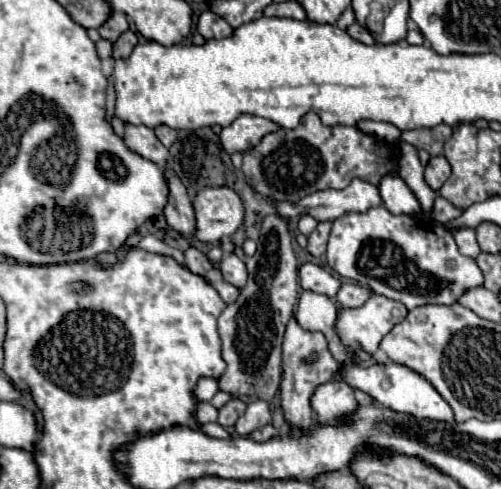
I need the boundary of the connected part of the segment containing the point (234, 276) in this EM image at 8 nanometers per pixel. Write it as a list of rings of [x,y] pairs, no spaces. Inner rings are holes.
[[[227,254],[219,262],[219,270],[221,270],[225,282],[233,284],[239,290],[245,286],[245,282],[247,282],[247,268],[245,268],[245,264],[235,254]]]

